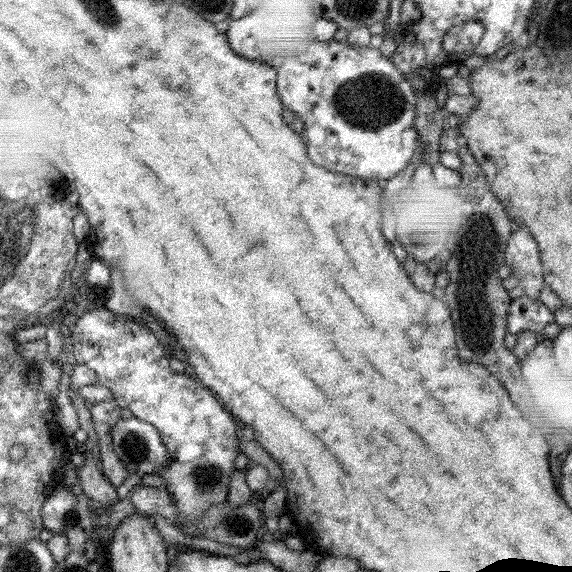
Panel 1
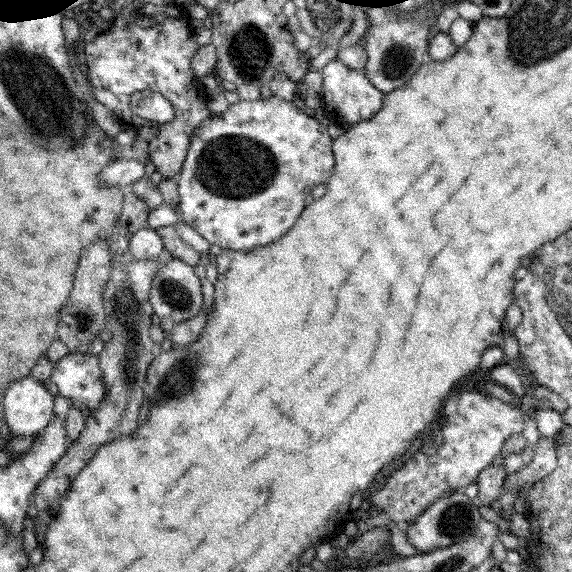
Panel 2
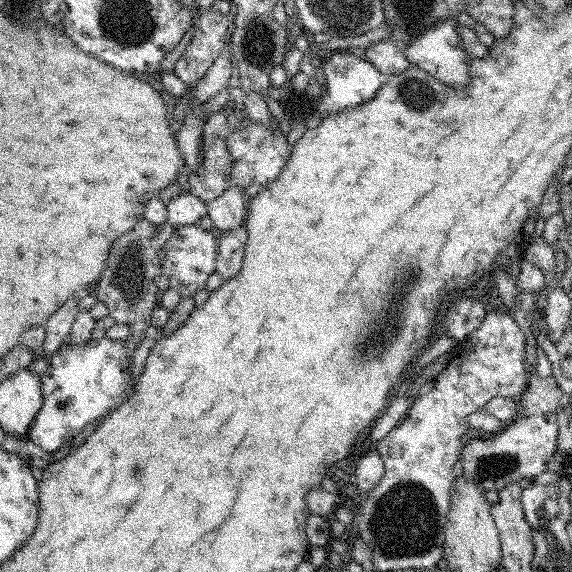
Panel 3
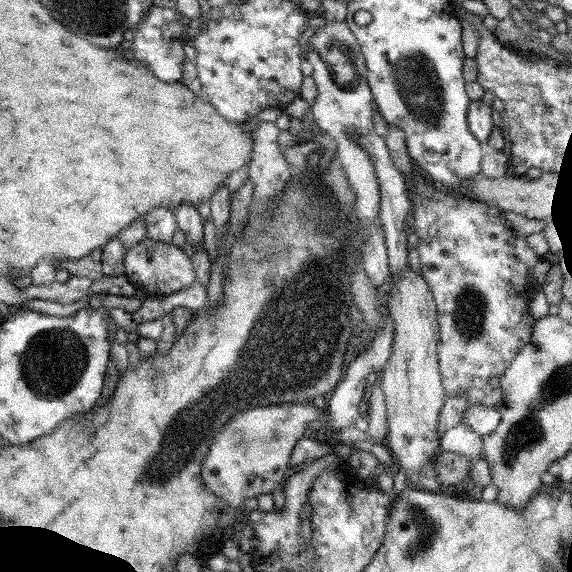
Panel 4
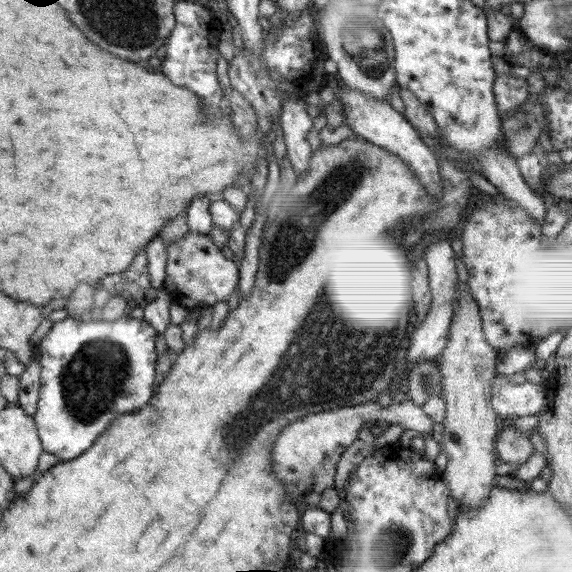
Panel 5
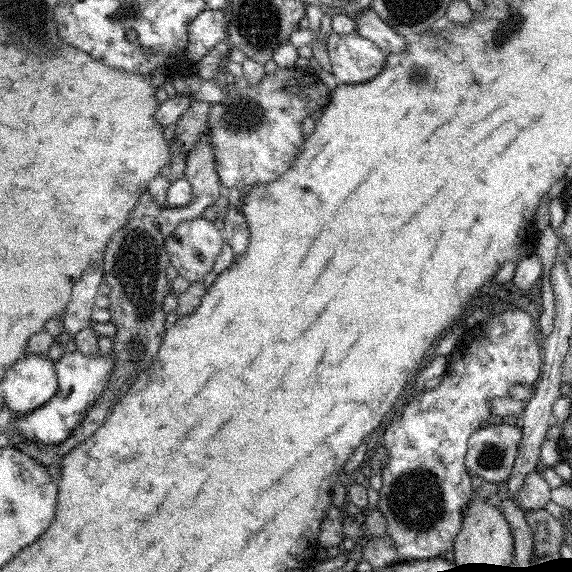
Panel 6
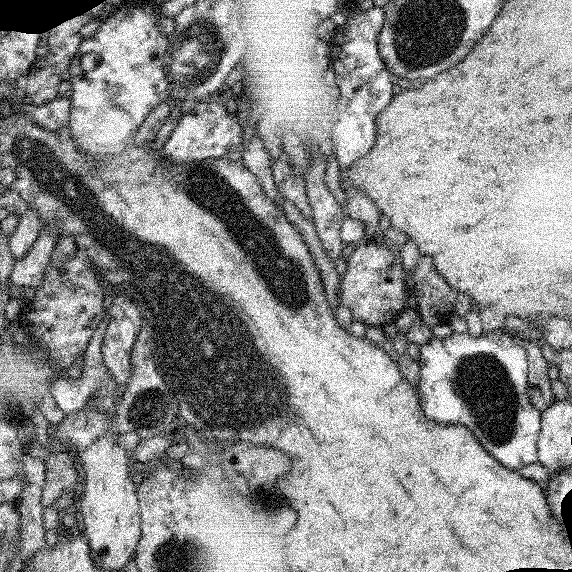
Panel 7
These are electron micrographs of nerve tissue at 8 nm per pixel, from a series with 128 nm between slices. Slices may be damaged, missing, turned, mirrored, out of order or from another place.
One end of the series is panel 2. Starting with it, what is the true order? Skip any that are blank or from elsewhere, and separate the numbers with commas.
2, 1, 6, 3, 7, 5, 4

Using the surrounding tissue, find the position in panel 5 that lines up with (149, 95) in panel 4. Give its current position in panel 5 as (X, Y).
(180, 102)

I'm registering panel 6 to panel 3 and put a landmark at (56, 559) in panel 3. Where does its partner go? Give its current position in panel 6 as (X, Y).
(68, 553)

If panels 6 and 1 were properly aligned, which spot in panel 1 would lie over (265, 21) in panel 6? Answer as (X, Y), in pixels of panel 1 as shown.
(347, 6)

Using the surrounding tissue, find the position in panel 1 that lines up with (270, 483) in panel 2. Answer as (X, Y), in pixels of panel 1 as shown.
(327, 415)

